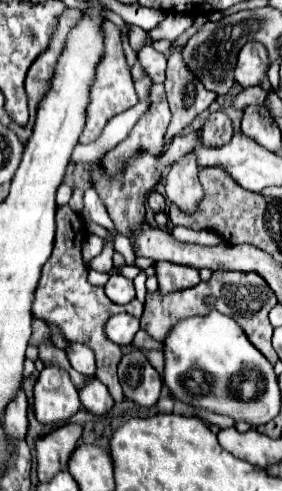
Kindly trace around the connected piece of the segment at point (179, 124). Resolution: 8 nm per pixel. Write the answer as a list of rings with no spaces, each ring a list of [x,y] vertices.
[[[170,50],[166,68],[166,96],[172,112],[172,120],[164,136],[164,144],[168,148],[172,138],[182,134],[184,128],[188,128],[190,122],[216,100],[216,94],[206,90],[196,76],[192,76],[182,62],[182,50]]]

